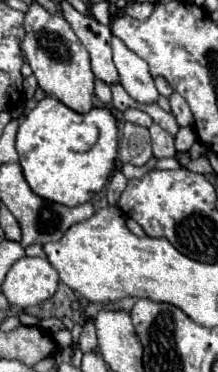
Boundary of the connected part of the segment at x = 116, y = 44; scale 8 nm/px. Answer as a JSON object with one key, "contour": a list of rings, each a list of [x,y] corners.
{"contour":[[[119,38],[111,40],[111,46],[113,62],[119,70],[121,84],[129,92],[129,96],[133,96],[137,102],[155,102],[159,98],[159,92],[155,88],[155,82],[149,74],[145,60],[131,52]]]}

